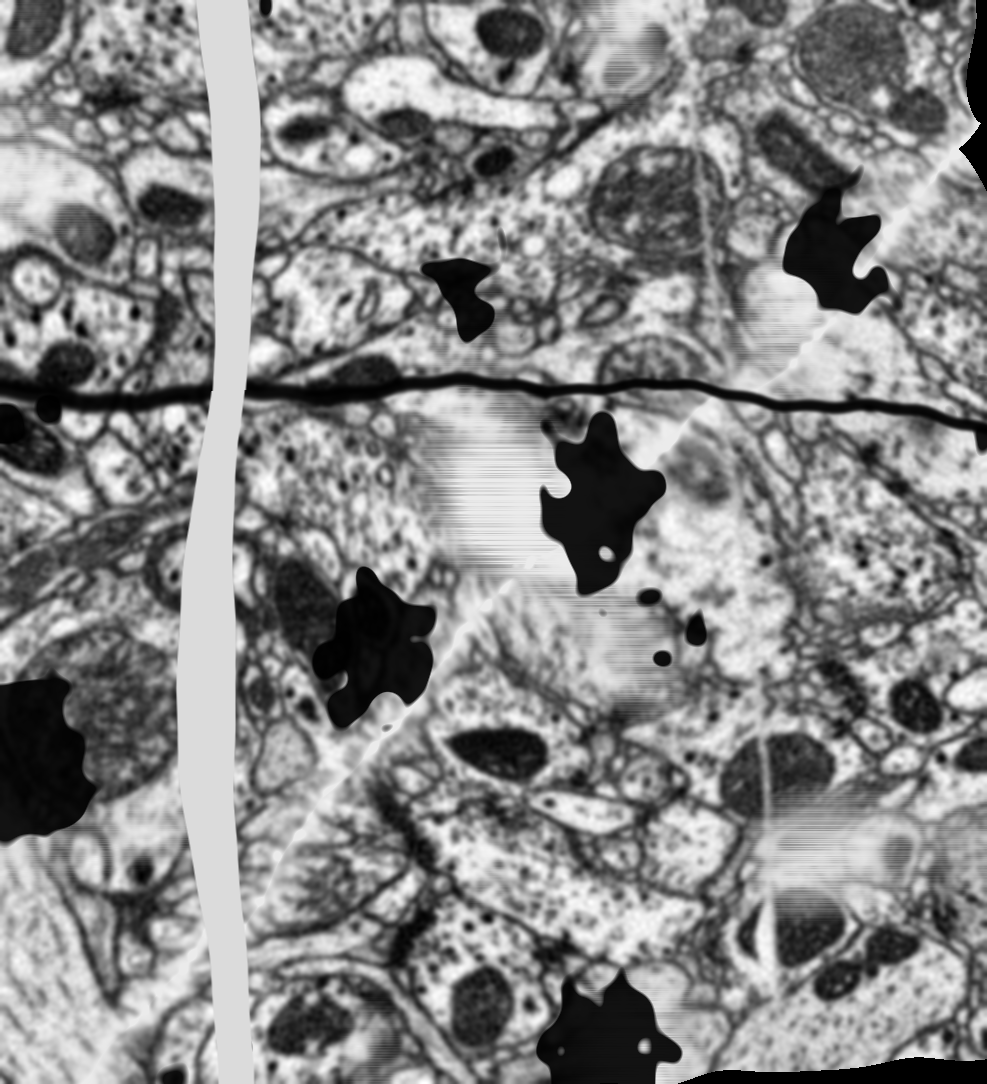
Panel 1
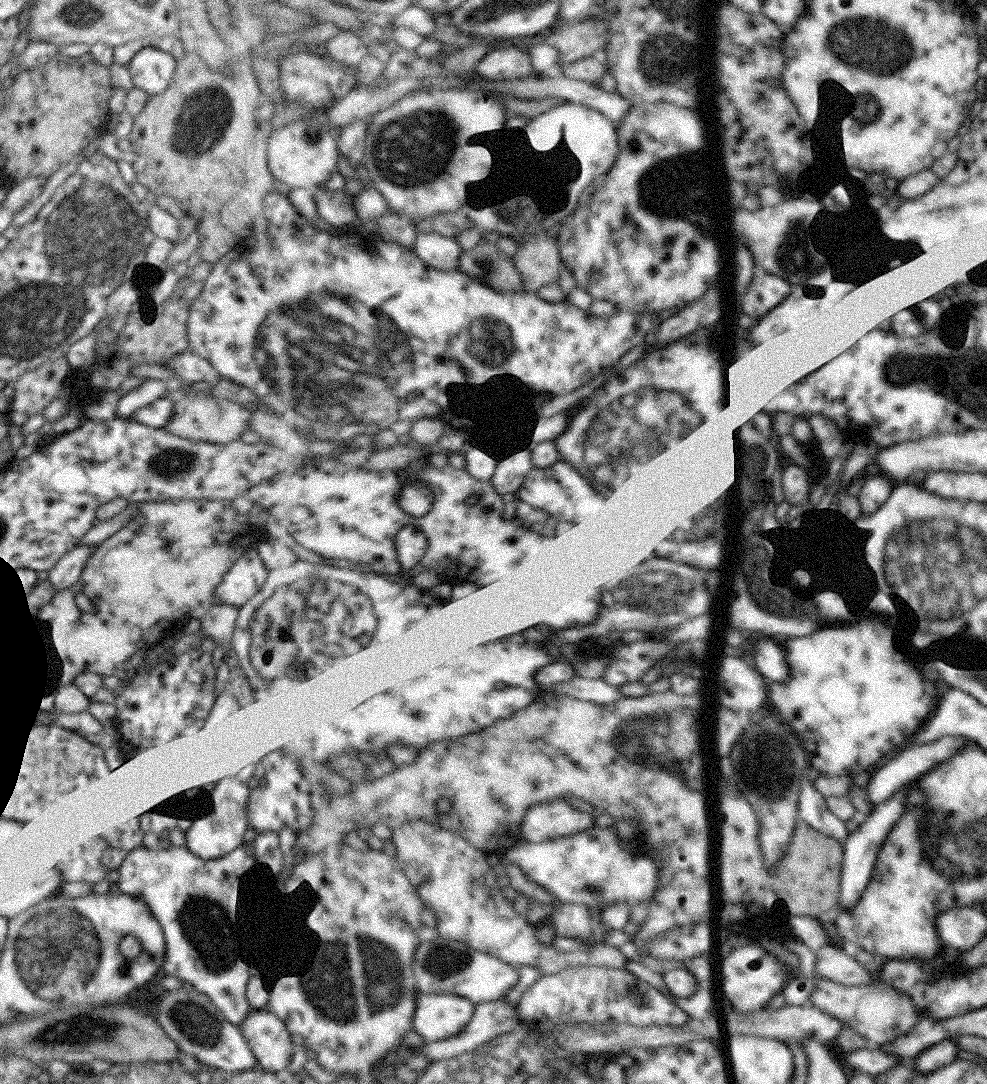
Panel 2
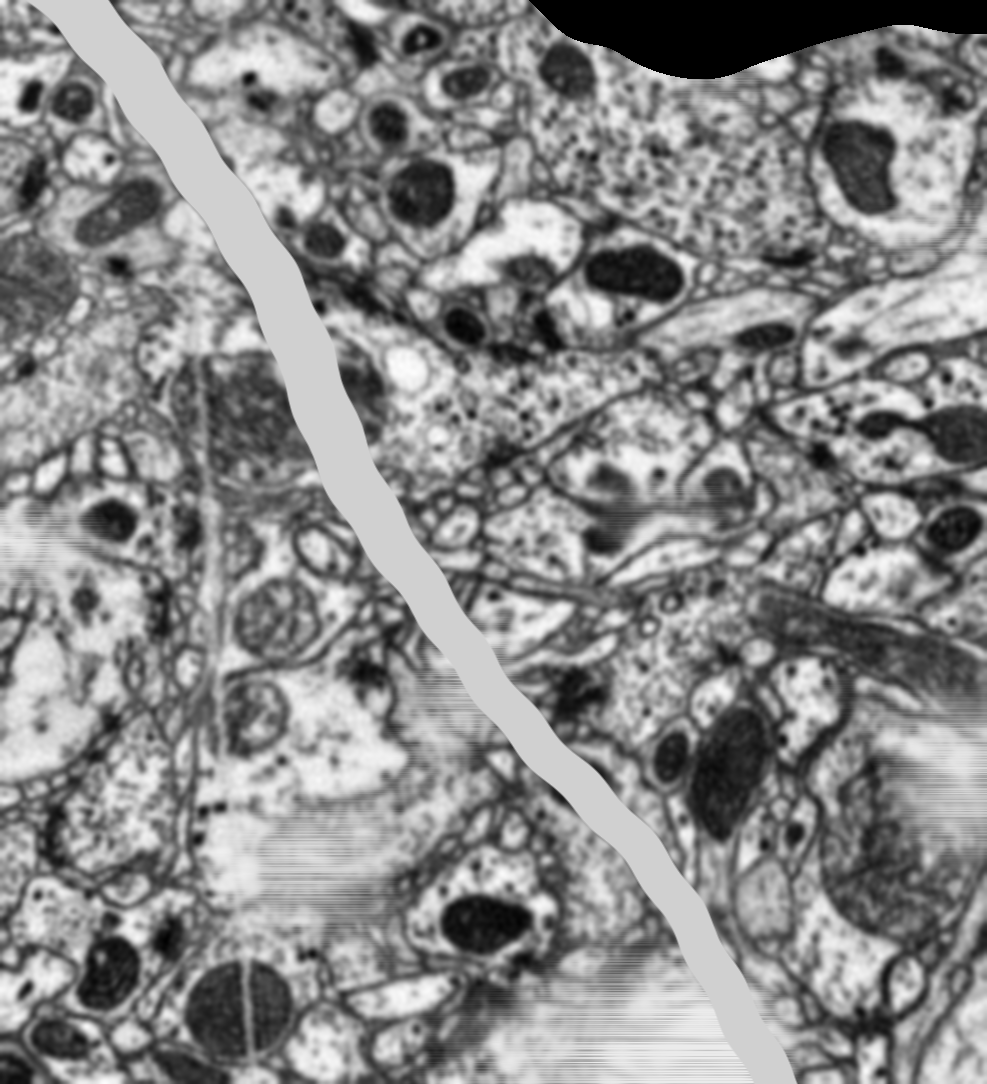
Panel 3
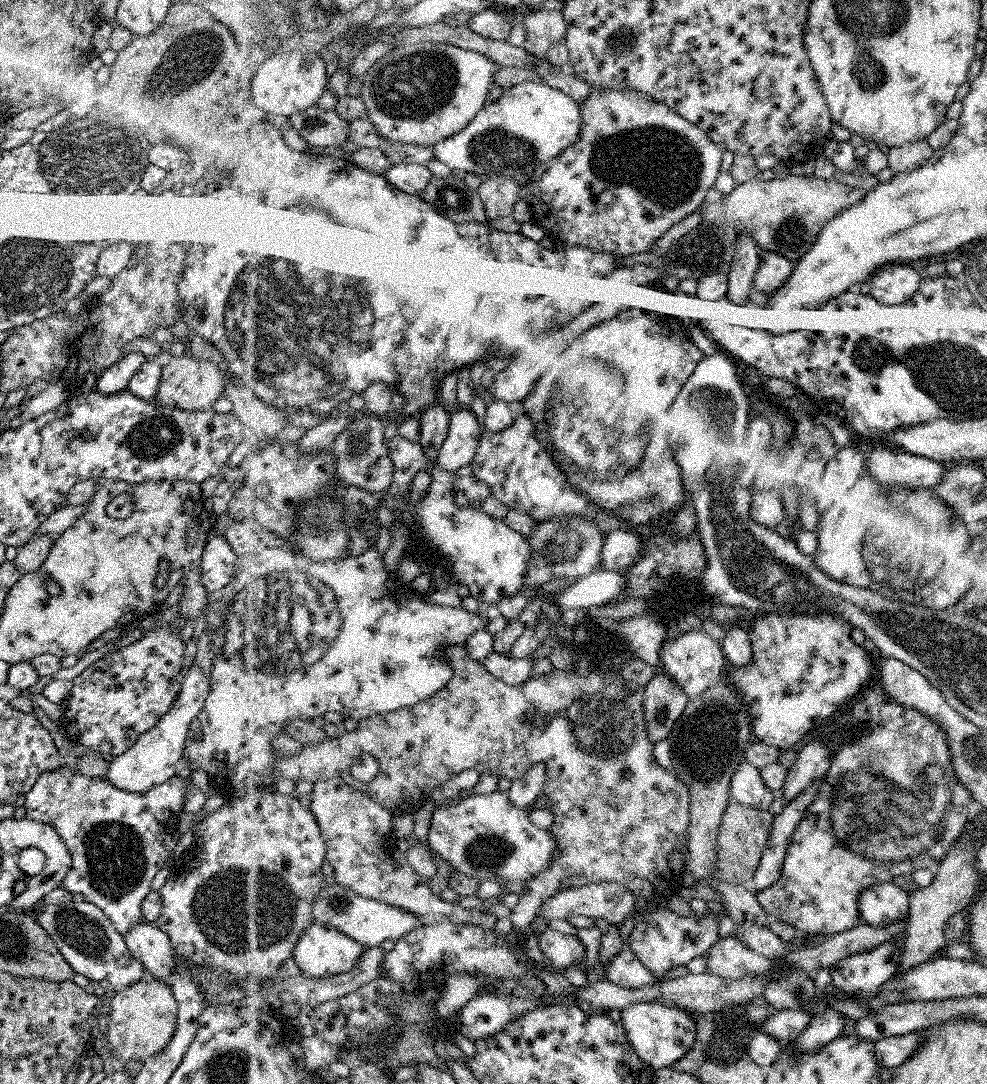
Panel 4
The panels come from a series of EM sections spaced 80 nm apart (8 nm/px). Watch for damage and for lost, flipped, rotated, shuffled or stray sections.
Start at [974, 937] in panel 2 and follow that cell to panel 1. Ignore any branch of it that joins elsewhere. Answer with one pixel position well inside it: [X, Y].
[86, 857]

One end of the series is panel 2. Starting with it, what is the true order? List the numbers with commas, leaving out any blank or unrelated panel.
2, 4, 3, 1

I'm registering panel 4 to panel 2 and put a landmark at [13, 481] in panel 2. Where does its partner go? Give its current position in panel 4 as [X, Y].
[0, 451]

